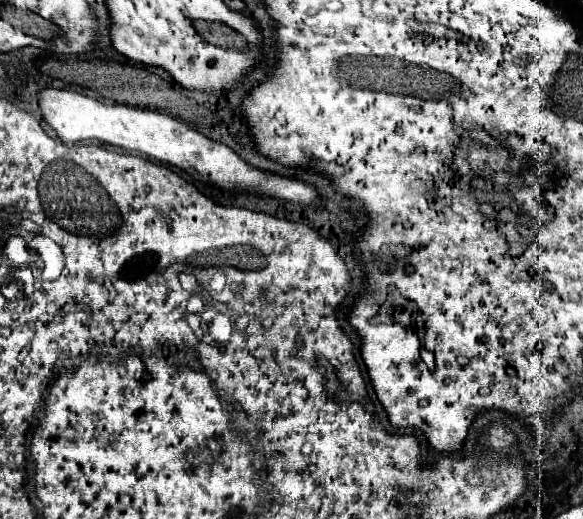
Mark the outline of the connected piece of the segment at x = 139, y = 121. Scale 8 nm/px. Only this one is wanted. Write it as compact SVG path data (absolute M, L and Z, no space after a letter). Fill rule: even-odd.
M46 87L38 93L38 105L40 105L42 119L54 129L58 139L66 145L88 141L88 139L98 139L98 141L106 141L110 145L122 147L126 151L144 153L162 163L176 165L178 169L186 171L190 177L202 183L218 185L222 189L250 189L250 191L282 197L286 201L308 203L308 205L316 205L318 201L316 189L312 189L310 185L296 181L296 179L288 179L288 177L280 177L280 175L254 169L224 143L204 137L202 133L190 129L188 125L180 123L178 119L166 113L122 105L122 103L106 105L104 101L98 101L84 93L76 93L70 89L52 89L52 87Z

